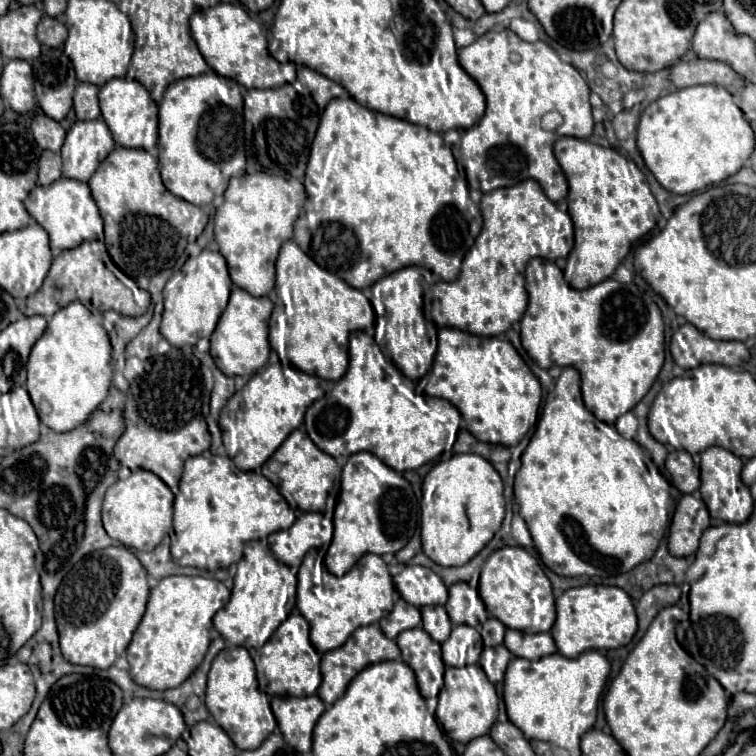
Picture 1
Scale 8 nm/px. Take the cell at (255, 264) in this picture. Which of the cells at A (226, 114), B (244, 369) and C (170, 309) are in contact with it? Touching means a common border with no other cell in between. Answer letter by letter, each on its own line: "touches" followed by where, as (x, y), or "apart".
A: touches (228, 182)
B: touches (250, 293)
C: touches (226, 264)

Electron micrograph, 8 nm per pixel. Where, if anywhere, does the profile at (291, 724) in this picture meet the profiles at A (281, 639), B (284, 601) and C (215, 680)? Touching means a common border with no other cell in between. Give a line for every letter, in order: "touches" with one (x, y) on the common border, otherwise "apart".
A: touches (293, 695)
B: apart
C: touches (273, 714)

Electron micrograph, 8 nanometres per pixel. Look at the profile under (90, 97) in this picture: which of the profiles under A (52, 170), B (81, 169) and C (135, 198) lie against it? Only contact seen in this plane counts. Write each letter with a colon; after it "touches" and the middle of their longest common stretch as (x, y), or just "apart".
A: apart
B: touches (88, 119)
C: apart

